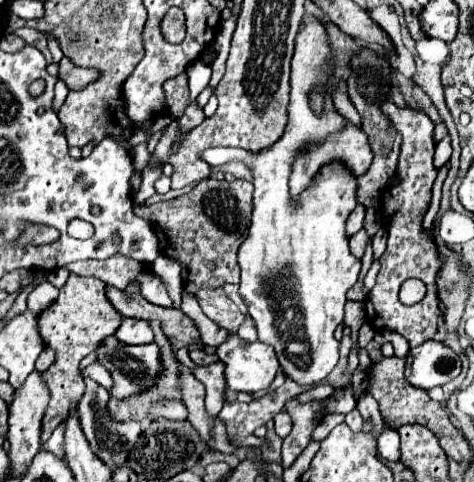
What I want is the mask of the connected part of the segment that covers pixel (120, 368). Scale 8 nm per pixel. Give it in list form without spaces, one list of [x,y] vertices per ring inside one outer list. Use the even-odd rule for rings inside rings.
[[[109,337],[103,341],[103,345],[97,349],[97,357],[99,363],[105,365],[105,369],[111,373],[113,377],[113,389],[111,389],[111,397],[119,397],[119,399],[127,399],[139,393],[145,393],[149,387],[153,387],[159,379],[159,371],[163,367],[161,361],[161,349],[157,343],[149,343],[149,345],[123,345],[119,343],[115,337]]]

